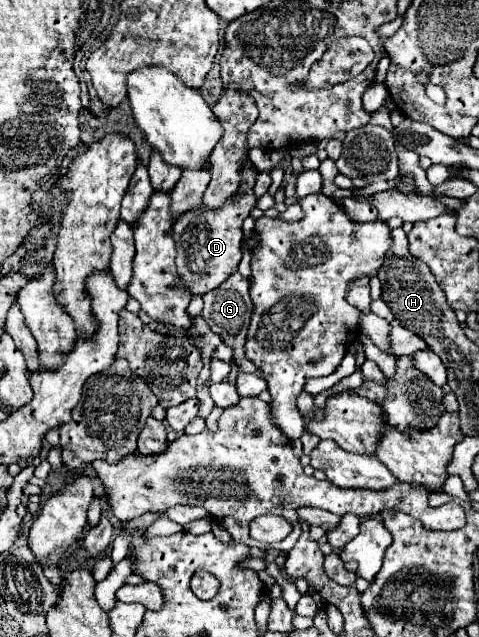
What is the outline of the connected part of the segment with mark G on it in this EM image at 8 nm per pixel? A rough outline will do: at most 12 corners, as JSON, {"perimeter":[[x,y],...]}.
{"perimeter":[[234,271],[204,293],[202,317],[234,351],[240,371],[252,315],[248,279]]}

